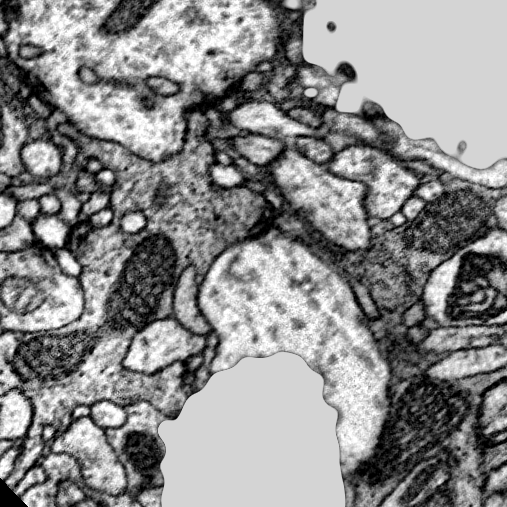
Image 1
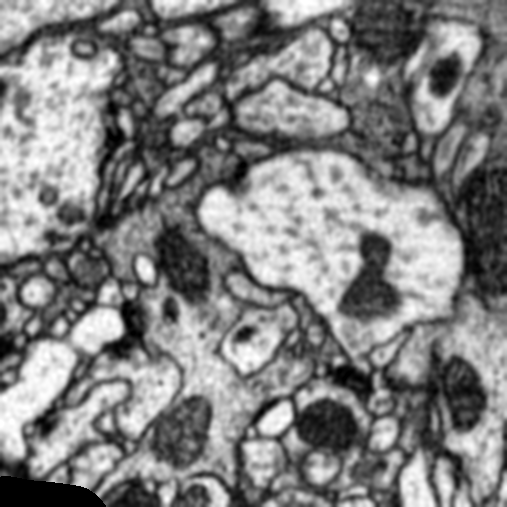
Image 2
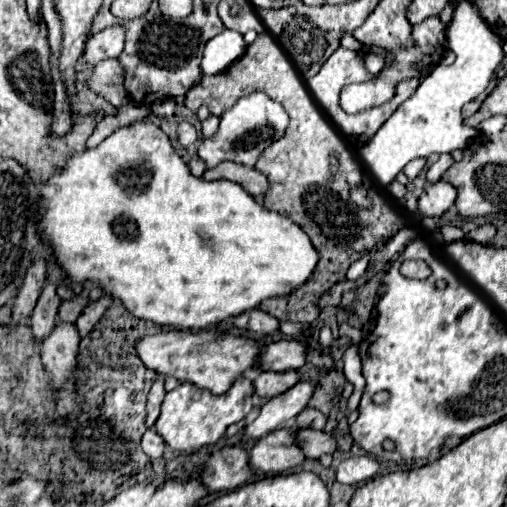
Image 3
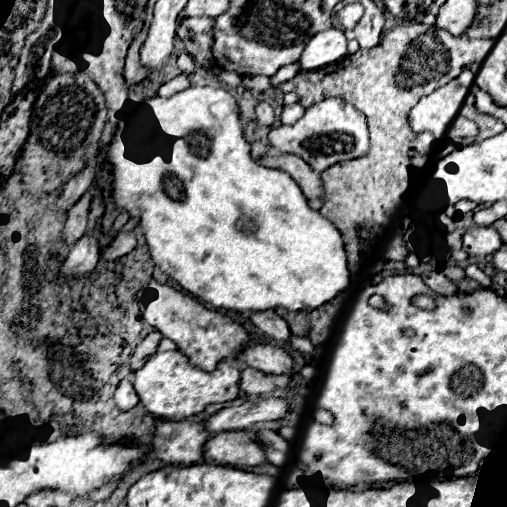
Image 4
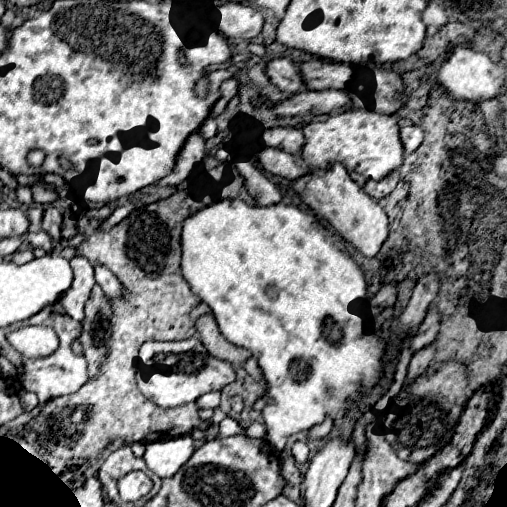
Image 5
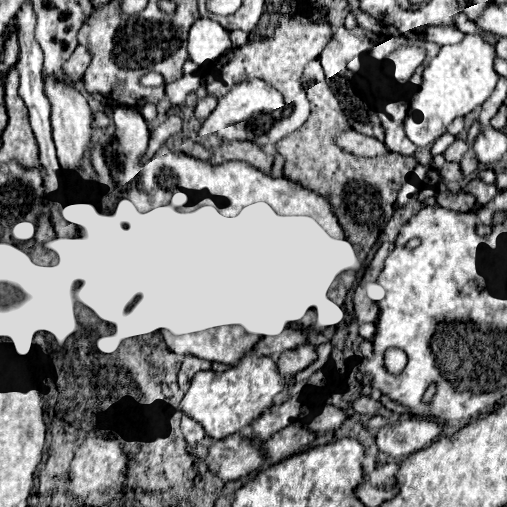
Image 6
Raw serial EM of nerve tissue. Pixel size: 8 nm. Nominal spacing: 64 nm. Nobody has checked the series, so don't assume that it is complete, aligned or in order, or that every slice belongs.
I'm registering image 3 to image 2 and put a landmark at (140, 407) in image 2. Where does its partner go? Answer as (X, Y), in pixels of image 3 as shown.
(336, 80)

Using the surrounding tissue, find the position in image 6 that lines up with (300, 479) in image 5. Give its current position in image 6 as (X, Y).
(85, 92)

